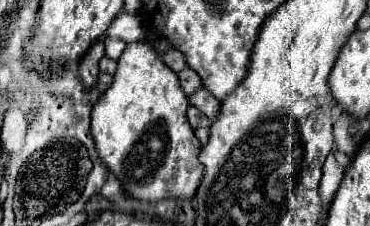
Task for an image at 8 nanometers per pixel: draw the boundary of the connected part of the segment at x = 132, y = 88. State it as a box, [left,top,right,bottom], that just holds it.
[90,41,204,203]

